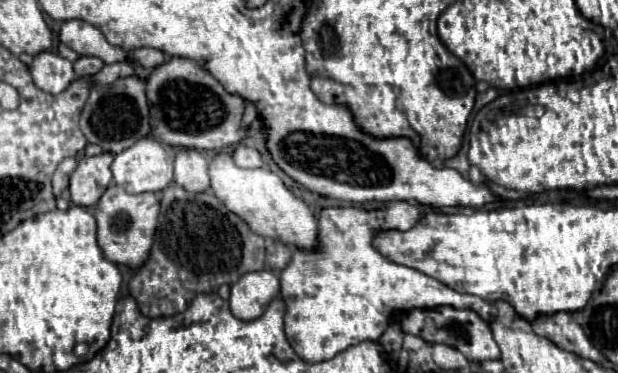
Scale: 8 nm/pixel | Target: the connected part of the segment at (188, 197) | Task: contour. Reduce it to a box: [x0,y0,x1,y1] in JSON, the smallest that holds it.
[129,186,265,318]

